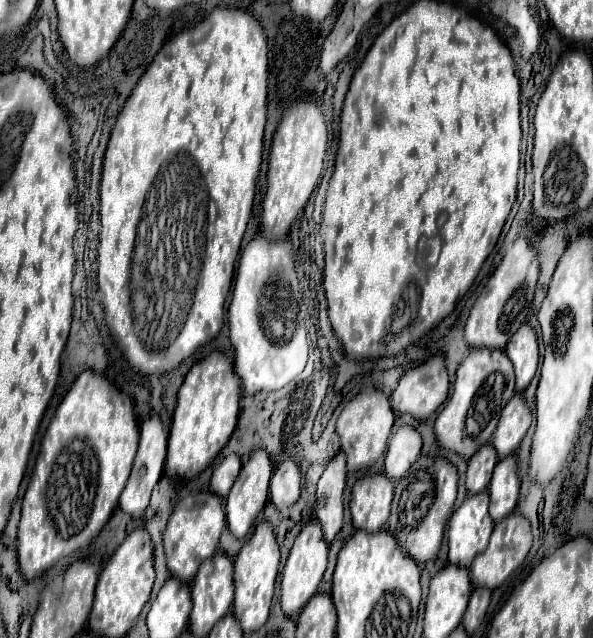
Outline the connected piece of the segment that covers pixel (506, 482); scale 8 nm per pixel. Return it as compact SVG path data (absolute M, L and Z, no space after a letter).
M513 454L501 458L499 466L495 466L495 474L489 484L489 496L489 514L495 522L503 520L515 510L519 498L519 466Z

